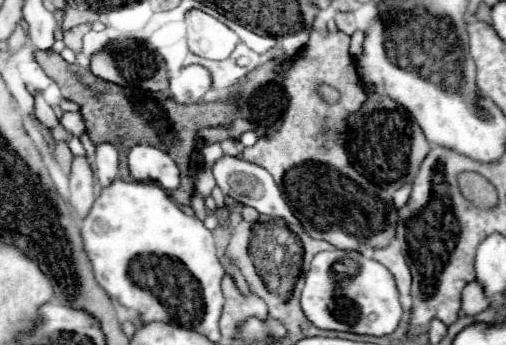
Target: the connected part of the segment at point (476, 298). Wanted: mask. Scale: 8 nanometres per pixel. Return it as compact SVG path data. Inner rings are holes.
M471 282L471 284L467 284L467 288L463 288L463 294L461 294L461 312L465 316L477 316L487 306L489 304L487 304L487 300L483 296L483 290L479 288L477 282Z

